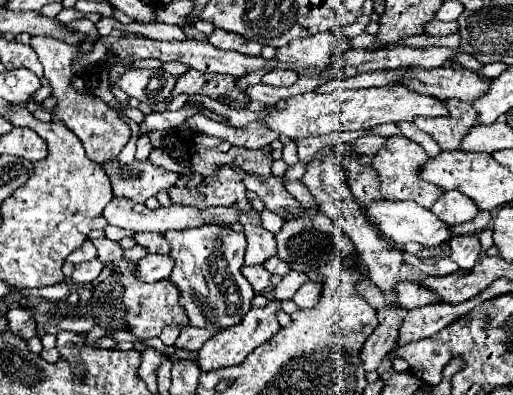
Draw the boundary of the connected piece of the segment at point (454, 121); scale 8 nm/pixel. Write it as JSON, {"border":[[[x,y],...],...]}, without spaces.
{"border":[[[444,99],[446,101],[446,117],[416,117],[414,125],[422,131],[426,131],[434,141],[438,141],[440,149],[454,151],[460,147],[462,137],[468,133],[470,127],[476,125],[476,111],[470,103],[458,101],[458,99]]]}

